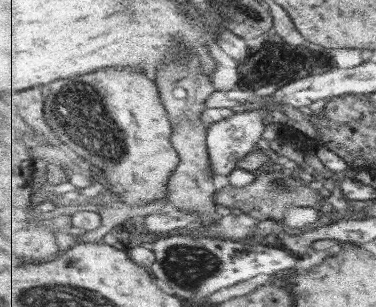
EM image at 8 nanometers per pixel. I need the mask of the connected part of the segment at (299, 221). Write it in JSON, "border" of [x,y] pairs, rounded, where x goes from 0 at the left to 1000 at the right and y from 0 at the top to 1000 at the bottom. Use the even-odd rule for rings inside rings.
{"border":[[[739,544],[715,557],[689,550],[673,560],[684,564],[684,580],[665,603],[622,609],[606,599],[577,619],[574,661],[593,668],[604,681],[638,681],[644,697],[668,700],[668,707],[689,713],[689,723],[726,717],[737,733],[750,730],[771,746],[801,752],[870,739],[910,717],[904,697],[886,674],[875,674],[872,632],[859,616],[840,622],[803,606],[795,586],[755,570]],[[806,658],[816,674],[795,671]]]}

